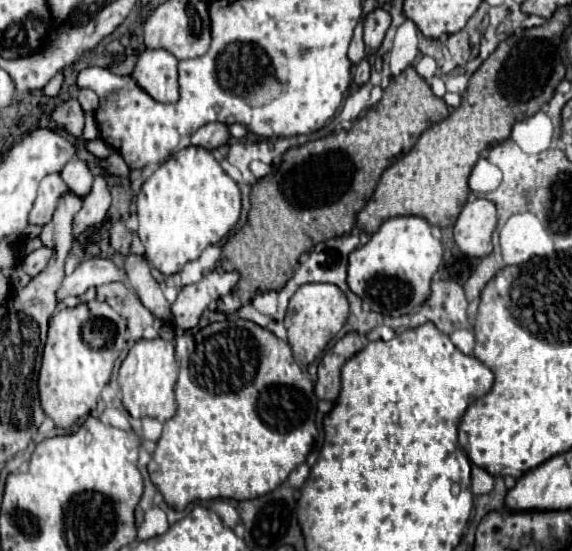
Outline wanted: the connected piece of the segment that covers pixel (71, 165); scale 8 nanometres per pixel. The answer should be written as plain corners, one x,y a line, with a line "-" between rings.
79,158
65,164
65,170
61,170
61,178
81,198
85,198
85,194
89,194
91,184
93,184
93,176
91,176
87,164

